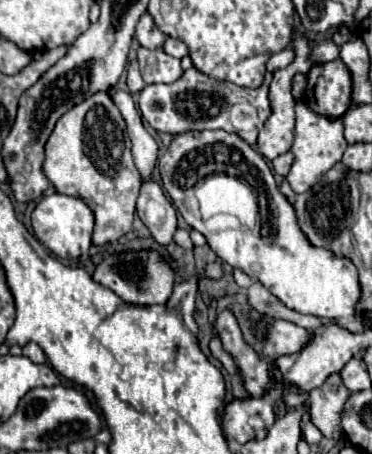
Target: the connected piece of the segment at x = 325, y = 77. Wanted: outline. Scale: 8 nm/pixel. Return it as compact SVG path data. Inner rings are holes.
M339 58L333 62L315 64L307 74L303 100L313 112L339 118L351 104L351 84L351 74Z

